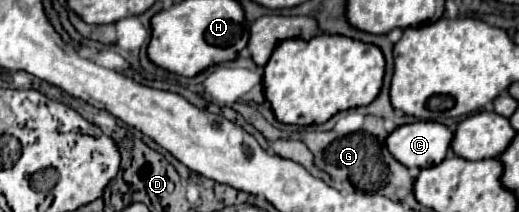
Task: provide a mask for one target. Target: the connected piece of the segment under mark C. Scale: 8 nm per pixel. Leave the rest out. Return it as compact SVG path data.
M414 122L392 130L386 138L390 154L406 168L428 168L446 158L452 132L438 122Z

